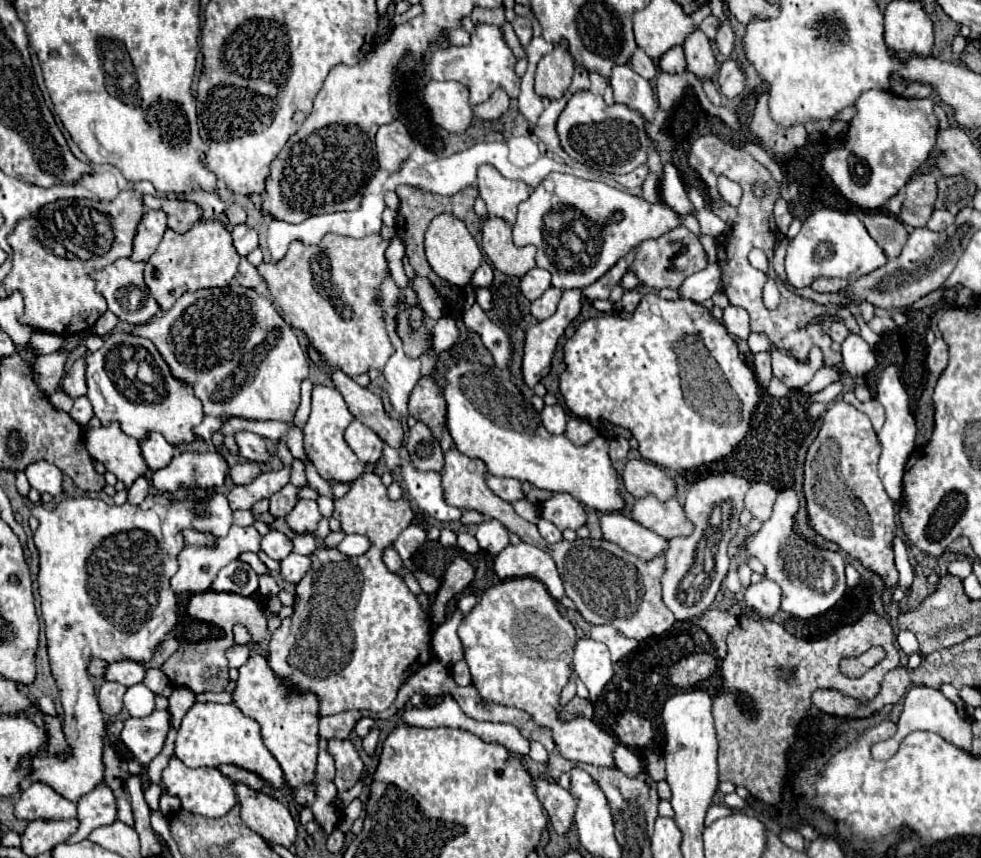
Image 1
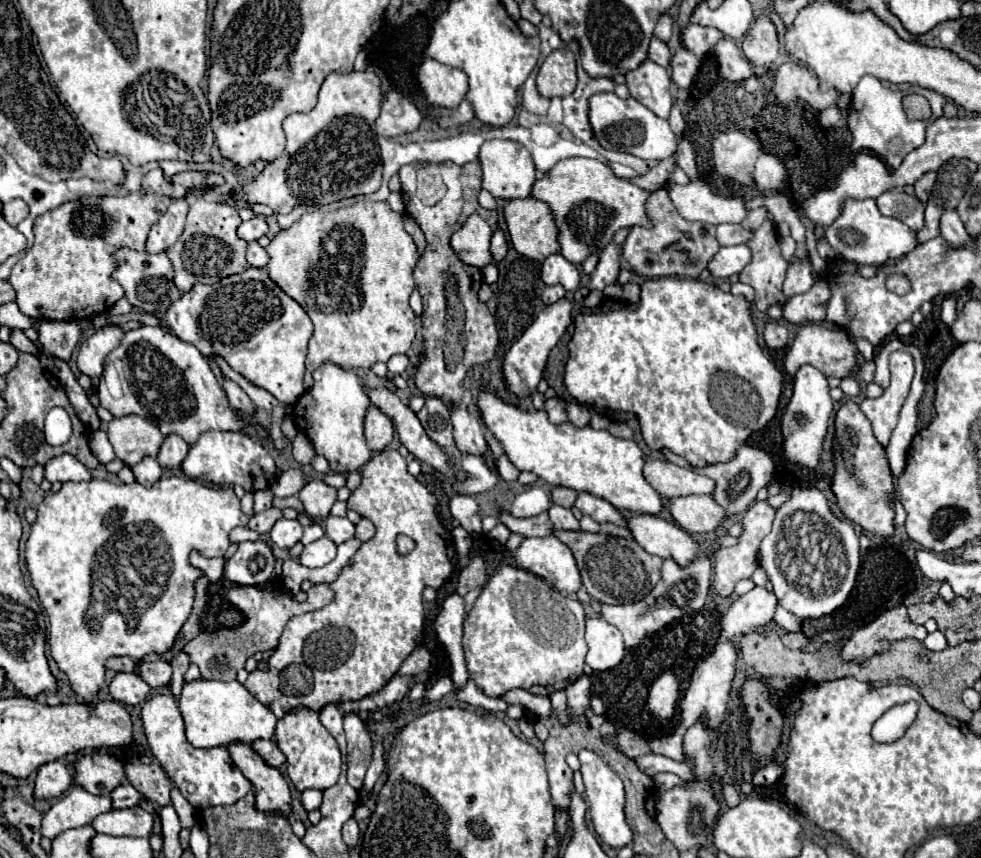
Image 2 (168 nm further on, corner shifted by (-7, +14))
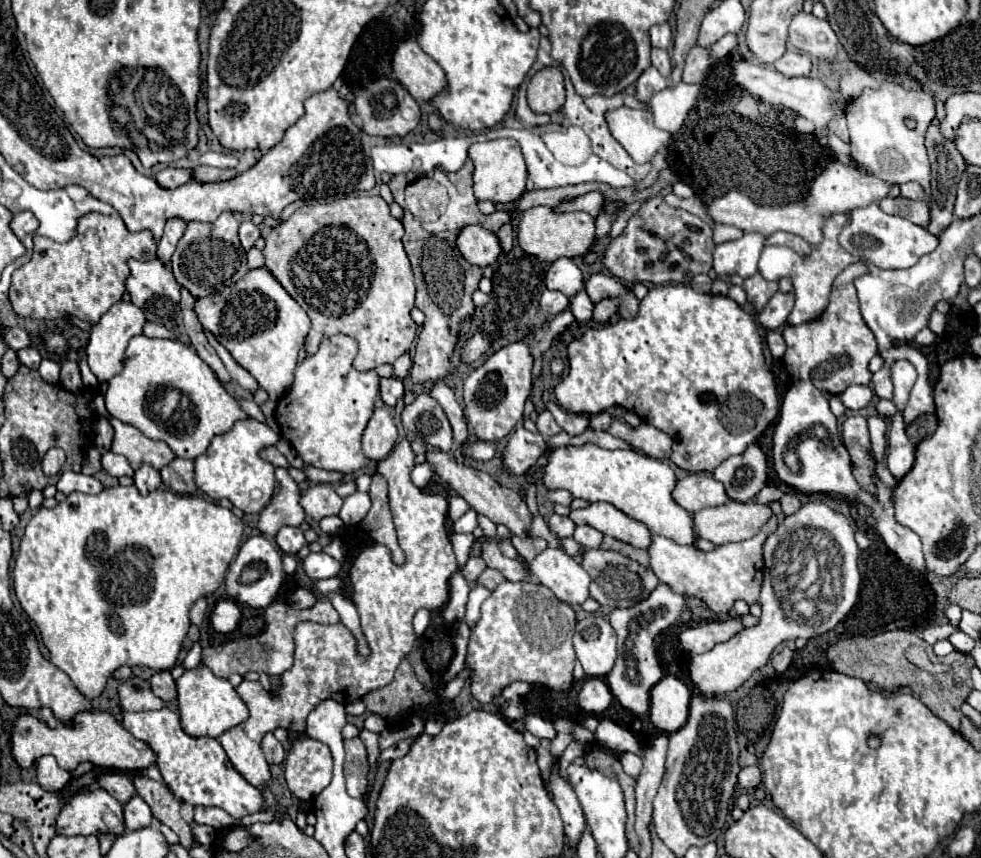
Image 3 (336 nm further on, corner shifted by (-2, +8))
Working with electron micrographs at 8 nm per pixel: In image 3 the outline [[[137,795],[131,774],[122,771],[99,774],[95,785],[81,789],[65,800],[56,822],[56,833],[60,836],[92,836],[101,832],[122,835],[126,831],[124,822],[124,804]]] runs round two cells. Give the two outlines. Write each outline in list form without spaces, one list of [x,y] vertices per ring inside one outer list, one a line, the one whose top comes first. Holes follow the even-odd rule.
[[[122,771],[99,774],[95,786],[107,790],[108,794],[111,794],[113,798],[119,800],[123,805],[137,795],[131,774],[122,773]]]
[[[98,786],[81,789],[65,800],[63,810],[60,810],[56,822],[56,833],[60,836],[92,836],[101,832],[112,835],[122,835],[126,831],[124,822],[124,805],[108,794],[107,790]]]

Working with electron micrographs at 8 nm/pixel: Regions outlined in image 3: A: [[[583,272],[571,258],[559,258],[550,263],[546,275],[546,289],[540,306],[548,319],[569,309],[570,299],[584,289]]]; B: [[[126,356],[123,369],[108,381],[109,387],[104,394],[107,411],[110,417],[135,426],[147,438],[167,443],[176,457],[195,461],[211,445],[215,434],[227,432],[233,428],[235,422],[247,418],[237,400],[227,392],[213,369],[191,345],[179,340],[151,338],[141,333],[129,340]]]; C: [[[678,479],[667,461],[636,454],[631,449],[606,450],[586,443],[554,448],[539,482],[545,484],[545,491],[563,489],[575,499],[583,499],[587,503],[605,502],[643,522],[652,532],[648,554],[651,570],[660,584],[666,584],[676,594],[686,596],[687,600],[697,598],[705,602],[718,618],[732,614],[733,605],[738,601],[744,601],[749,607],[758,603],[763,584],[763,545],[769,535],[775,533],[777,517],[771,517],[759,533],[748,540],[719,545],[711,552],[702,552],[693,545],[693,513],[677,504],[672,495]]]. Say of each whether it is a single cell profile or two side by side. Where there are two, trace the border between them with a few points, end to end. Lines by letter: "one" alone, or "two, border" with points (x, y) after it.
A: two, border (546, 289), (561, 291), (570, 298)
B: one
C: two, border (652, 534), (664, 535), (679, 544), (692, 545)

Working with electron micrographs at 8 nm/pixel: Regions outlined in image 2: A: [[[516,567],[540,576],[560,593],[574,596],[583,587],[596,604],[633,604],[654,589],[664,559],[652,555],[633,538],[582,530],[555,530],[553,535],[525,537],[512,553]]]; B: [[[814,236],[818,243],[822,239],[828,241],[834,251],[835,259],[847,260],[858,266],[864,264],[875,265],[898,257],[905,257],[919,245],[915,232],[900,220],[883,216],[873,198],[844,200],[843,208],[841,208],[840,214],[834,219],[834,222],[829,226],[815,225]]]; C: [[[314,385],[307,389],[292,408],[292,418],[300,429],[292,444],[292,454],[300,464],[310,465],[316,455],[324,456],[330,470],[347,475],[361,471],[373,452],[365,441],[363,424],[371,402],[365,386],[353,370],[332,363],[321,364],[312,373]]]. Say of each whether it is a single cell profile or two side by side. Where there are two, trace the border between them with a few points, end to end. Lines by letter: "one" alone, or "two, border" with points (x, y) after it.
A: two, border (553, 535), (573, 555), (582, 586)
B: one
C: two, border (300, 431), (307, 437), (317, 454)

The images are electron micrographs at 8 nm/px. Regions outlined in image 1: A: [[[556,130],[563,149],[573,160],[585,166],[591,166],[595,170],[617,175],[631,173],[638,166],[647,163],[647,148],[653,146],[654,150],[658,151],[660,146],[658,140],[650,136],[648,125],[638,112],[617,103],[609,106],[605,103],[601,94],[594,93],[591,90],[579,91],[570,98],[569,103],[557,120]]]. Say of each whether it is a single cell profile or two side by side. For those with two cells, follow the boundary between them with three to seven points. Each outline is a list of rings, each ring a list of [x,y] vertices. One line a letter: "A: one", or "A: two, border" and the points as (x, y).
A: one

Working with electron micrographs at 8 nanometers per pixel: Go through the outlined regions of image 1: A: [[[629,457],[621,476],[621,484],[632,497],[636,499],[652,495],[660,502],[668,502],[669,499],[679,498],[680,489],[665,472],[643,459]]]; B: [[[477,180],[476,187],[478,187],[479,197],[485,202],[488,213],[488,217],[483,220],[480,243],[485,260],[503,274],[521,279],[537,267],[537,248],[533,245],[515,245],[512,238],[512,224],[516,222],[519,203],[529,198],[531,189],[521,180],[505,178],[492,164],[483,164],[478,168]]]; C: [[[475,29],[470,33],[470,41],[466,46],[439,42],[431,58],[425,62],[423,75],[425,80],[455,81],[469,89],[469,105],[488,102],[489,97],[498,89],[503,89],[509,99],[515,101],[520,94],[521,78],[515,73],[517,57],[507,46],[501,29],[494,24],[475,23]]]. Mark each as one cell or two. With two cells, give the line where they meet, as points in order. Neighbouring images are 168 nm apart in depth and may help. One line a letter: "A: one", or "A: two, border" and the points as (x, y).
A: one
B: two, border (488, 216), (497, 215), (503, 217), (511, 225)
C: one

